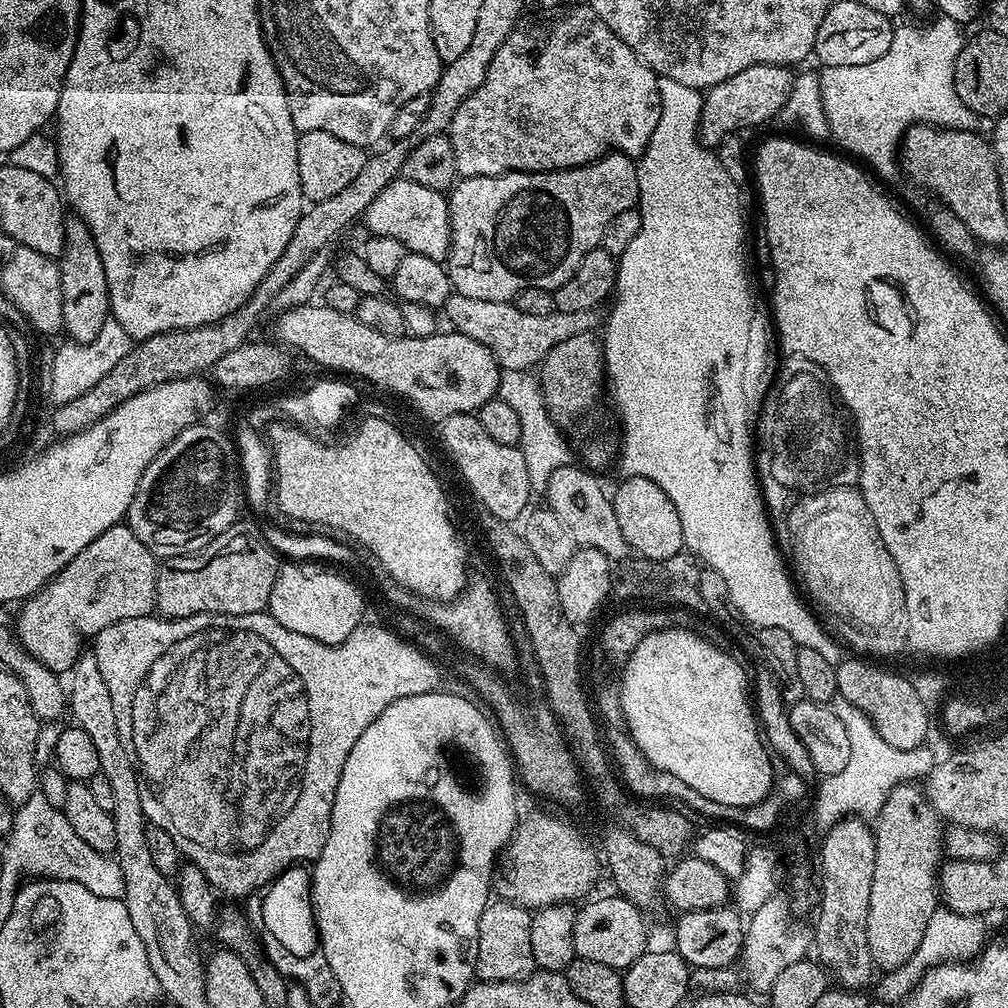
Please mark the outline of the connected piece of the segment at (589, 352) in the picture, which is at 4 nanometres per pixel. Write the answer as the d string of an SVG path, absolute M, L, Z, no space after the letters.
M583 332L574 334L574 338L566 338L566 342L558 342L558 346L554 346L550 354L546 354L544 363L539 365L538 379L540 391L544 393L544 405L548 408L549 418L556 423L557 428L570 434L575 451L577 448L581 458L589 460L584 462L593 469L600 470L603 464L617 459L618 440L608 432L600 432L600 424L592 413L600 400L600 392L602 396L602 385L606 380L604 346L597 337L596 340L594 337L592 332Z

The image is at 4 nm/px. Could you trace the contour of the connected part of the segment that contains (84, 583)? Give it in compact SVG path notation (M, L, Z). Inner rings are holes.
M118 523L94 538L94 542L86 546L86 550L82 550L40 591L19 605L20 613L15 613L14 616L16 636L25 650L50 671L57 674L71 673L74 662L82 655L83 648L80 647L87 636L88 639L94 638L102 630L106 630L106 626L114 626L114 622L147 616L155 609L157 571L156 553L137 538L127 523Z

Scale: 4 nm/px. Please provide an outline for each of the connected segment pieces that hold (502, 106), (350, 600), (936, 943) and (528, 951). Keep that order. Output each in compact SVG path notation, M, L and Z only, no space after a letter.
M580 2L569 8L552 8L549 12L540 12L537 16L530 17L529 20L524 18L519 21L498 47L485 80L464 100L462 114L452 121L450 139L454 146L456 171L461 177L504 176L507 172L556 172L559 168L577 168L583 164L591 164L593 160L607 156L609 152L623 152L633 158L643 157L654 134L654 126L658 126L659 117L660 80L656 73L638 58L638 54L634 54L634 50L630 50L630 46L626 46L626 42L622 42L622 38L618 38L618 34L614 34L614 30L610 30L610 26L606 26L606 22L602 22L602 18L598 18L598 14L594 14L587 3Z
M288 562L281 567L276 576L274 590L270 590L267 611L286 630L294 630L294 634L306 634L306 638L314 638L323 644L340 644L356 628L359 628L364 616L364 596L344 576L336 572L319 572L316 566L301 566L296 562Z
M946 906L937 907L926 924L926 931L922 934L922 939L918 948L914 950L914 954L902 966L884 972L881 975L882 978L877 979L874 986L877 998L884 1004L899 1005L912 993L929 968L936 967L937 964L943 963L947 959L946 952L953 952L956 955L953 957L956 958L968 958L975 955L978 947L981 947L988 938L985 922L984 916L962 915L956 911L950 911Z
M503 898L489 902L478 922L476 976L490 982L514 982L524 980L537 971L534 950L530 947L531 925L532 912L529 909L511 904Z

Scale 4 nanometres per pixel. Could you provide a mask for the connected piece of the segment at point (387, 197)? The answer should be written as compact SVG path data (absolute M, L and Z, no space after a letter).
M403 178L391 180L370 202L364 211L363 223L368 223L368 232L373 236L398 238L405 250L414 254L426 254L426 258L434 258L441 262L448 259L448 248L452 245L450 230L450 214L448 213L448 197L445 193L435 192L426 186L418 186L418 182L410 182Z

